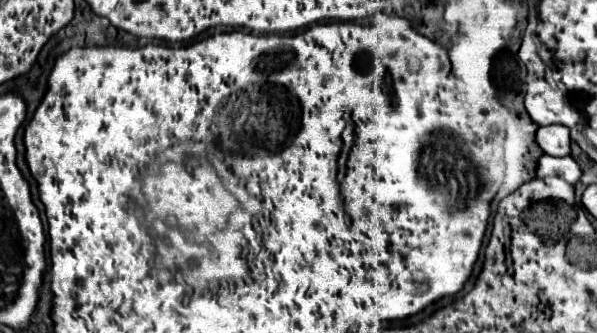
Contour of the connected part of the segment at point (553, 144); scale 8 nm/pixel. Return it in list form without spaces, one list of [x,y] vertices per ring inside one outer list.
[[[564,125],[540,127],[536,133],[536,141],[542,147],[542,151],[552,157],[570,155],[570,131]]]

